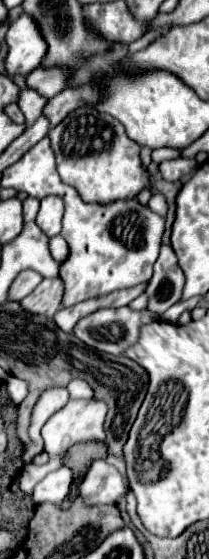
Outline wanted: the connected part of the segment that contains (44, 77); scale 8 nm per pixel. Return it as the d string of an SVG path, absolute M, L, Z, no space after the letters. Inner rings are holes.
M65 66L61 68L37 68L27 76L27 88L39 92L45 98L53 98L65 88Z

